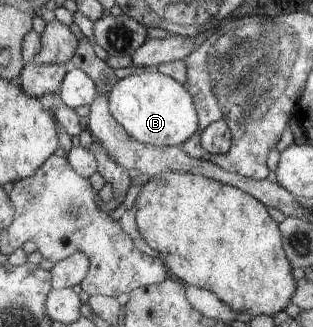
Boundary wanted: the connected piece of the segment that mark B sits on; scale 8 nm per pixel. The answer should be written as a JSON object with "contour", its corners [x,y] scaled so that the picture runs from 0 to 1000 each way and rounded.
{"contour":[[[498,211],[383,242],[342,291],[358,361],[454,446],[581,446],[636,401],[629,343],[581,257]]]}

